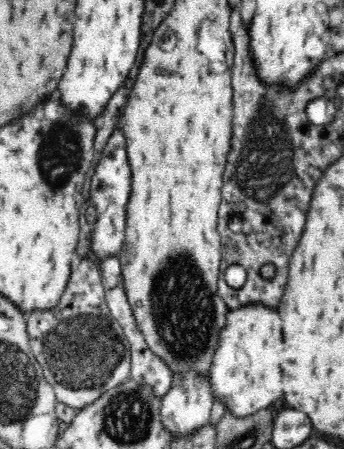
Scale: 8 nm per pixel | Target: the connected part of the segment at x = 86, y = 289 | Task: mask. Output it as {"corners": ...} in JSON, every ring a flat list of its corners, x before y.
{"corners":[[75,259,65,291,56,306,47,309,32,309,24,312,27,319,27,334,33,355,41,364,45,379,52,385,56,398,72,408,79,409,96,400,109,388,126,380,131,374,131,352,123,328,110,314,101,283,98,262,90,259]]}

